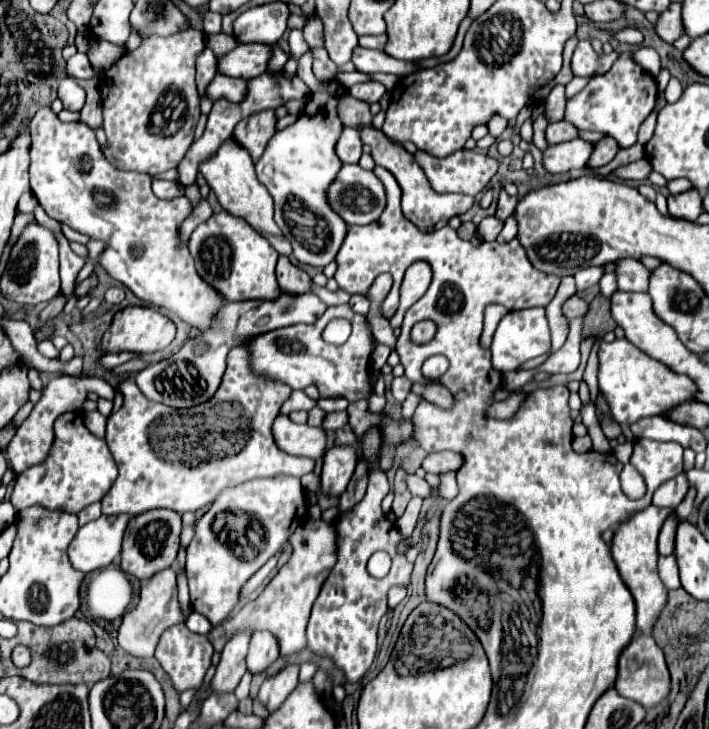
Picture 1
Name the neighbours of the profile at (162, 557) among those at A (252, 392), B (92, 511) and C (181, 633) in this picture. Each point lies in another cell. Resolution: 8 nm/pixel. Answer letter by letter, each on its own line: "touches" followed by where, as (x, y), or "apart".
A: touches (158, 508)
B: apart
C: apart

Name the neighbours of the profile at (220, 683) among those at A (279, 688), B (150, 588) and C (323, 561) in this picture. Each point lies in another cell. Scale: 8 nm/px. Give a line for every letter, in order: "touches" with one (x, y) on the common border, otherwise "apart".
A: apart
B: apart
C: touches (231, 636)

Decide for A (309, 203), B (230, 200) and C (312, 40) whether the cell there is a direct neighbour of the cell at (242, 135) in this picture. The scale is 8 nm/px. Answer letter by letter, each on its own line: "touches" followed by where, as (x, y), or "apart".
A: touches (265, 147)
B: touches (243, 147)
C: apart

